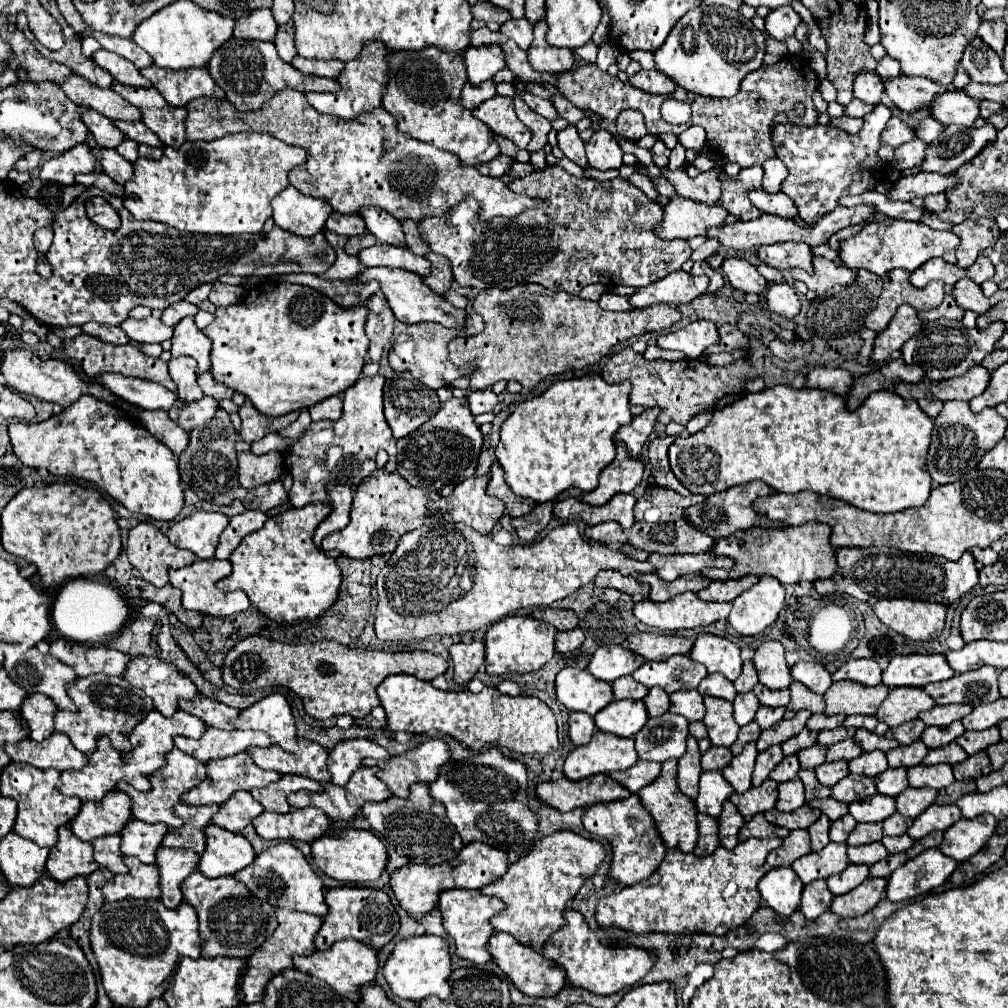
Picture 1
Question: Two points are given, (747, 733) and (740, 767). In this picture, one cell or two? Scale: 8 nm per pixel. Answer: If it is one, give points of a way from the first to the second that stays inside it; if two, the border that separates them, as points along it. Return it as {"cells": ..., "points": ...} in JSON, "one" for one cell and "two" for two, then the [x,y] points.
{"cells":"two","points":[[734,755],[741,754],[743,748],[745,747],[745,744],[748,744],[752,741],[756,741]]}

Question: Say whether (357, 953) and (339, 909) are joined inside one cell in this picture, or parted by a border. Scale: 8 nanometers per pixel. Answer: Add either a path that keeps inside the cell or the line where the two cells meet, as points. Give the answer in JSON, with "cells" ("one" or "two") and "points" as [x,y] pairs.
{"cells":"two","points":[[316,950],[327,950],[327,948],[331,948],[339,940],[352,938],[378,951]]}

